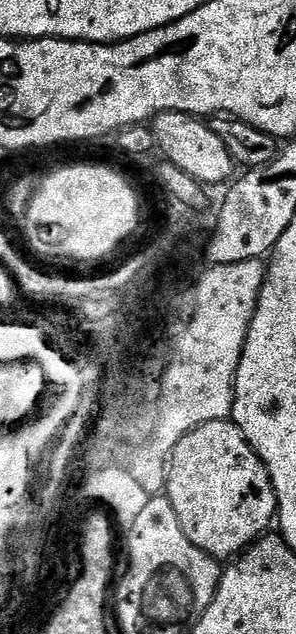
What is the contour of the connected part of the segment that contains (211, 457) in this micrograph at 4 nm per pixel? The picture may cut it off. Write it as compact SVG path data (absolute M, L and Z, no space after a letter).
M230 419L208 421L187 431L175 442L168 460L168 478L164 491L172 501L176 515L180 517L180 525L188 541L192 541L196 549L219 561L233 560L251 543L263 538L278 513L278 498L268 469L262 464L261 457L252 449L241 429Z

